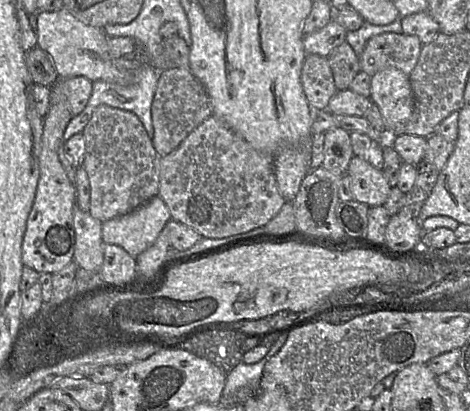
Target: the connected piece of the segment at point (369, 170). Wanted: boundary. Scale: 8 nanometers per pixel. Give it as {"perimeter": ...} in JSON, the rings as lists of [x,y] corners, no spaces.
{"perimeter":[[[353,156],[344,175],[350,180],[355,201],[369,206],[384,205],[391,187],[381,170],[374,168],[363,158]]]}

